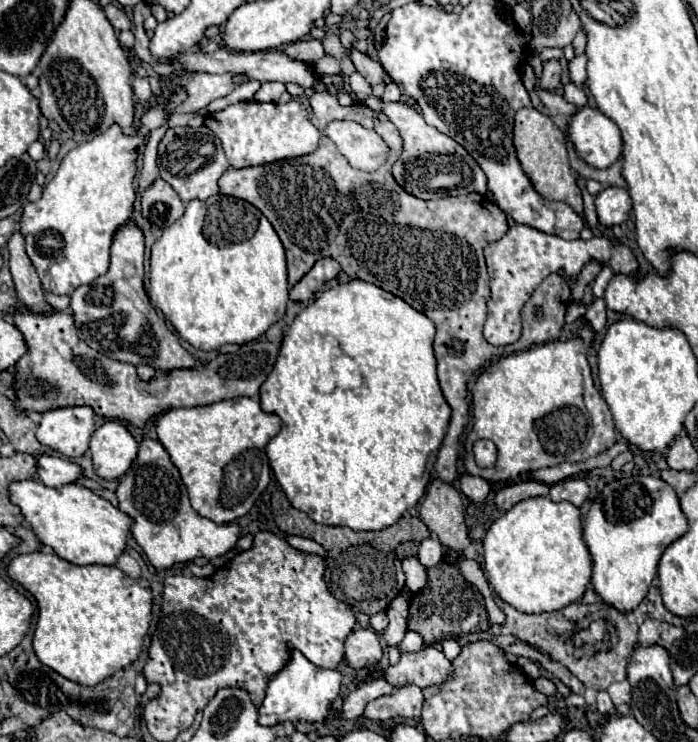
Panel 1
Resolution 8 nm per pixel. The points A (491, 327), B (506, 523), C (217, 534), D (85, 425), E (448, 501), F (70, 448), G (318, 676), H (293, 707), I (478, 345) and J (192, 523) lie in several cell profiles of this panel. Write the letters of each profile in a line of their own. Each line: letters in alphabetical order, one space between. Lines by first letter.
A
B
C J
D F
E
G H
I

